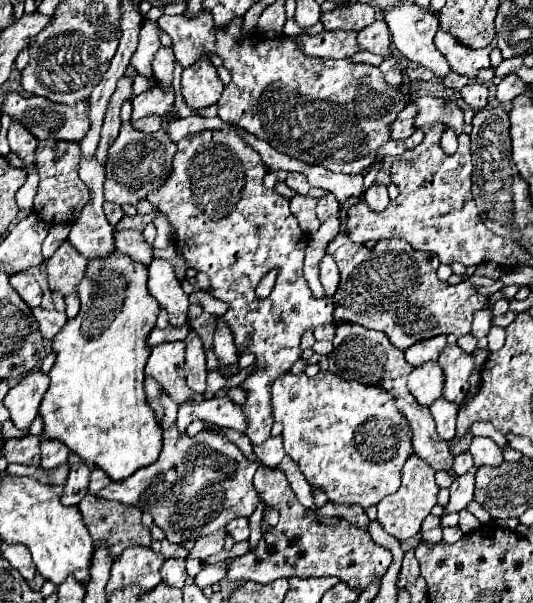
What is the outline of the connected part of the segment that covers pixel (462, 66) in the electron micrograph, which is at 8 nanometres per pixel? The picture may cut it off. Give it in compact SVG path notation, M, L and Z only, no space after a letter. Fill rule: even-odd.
M438 29L436 37L434 37L434 45L436 49L448 59L450 67L456 71L456 73L462 73L462 75L468 75L470 79L476 77L476 71L478 69L488 69L490 67L490 59L488 55L497 47L498 38L495 35L492 43L485 49L470 49L466 45L460 45L448 31L442 31Z

